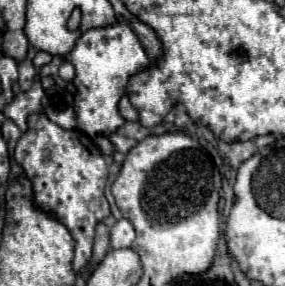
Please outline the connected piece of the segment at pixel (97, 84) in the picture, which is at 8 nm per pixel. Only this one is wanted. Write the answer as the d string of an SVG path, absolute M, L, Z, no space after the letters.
M126 24L92 28L80 36L64 60L70 60L70 64L76 68L74 110L77 129L86 132L90 138L96 138L96 134L110 136L124 124L124 118L118 114L118 100L126 90L128 76L144 70L150 64L138 36Z

